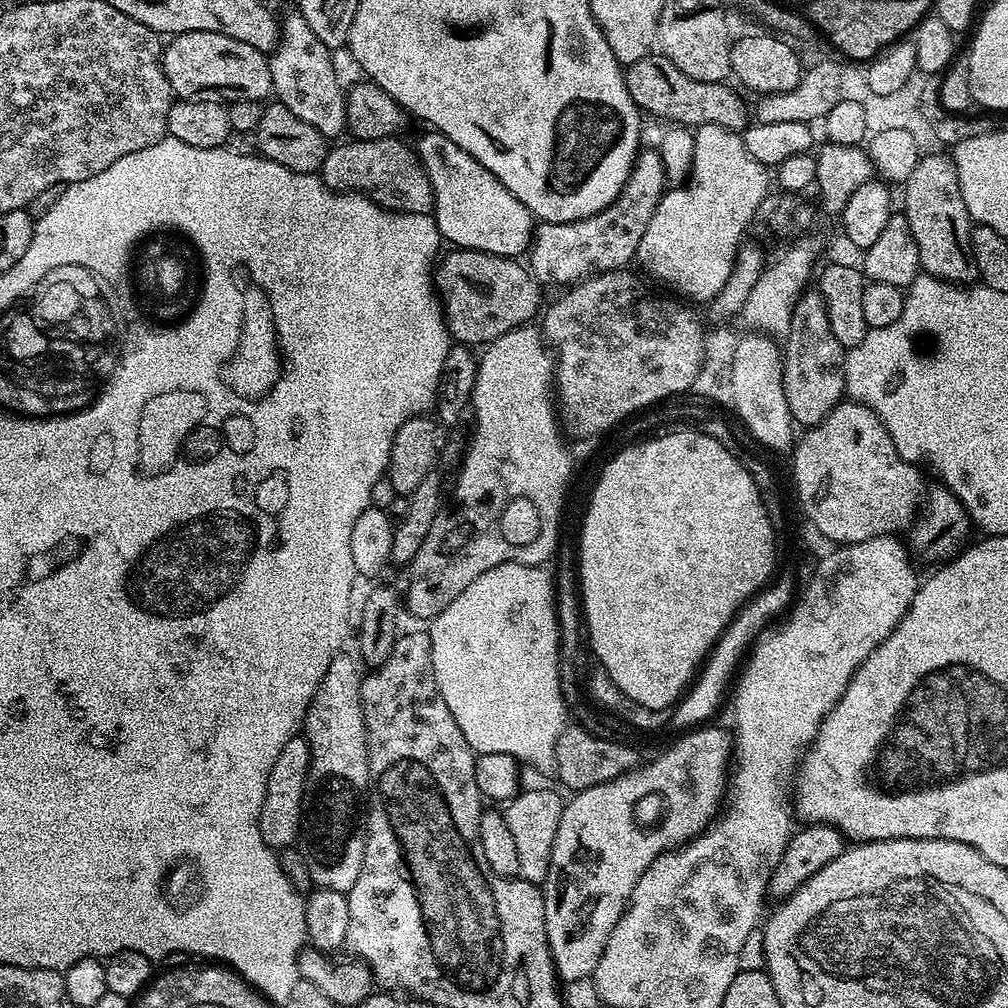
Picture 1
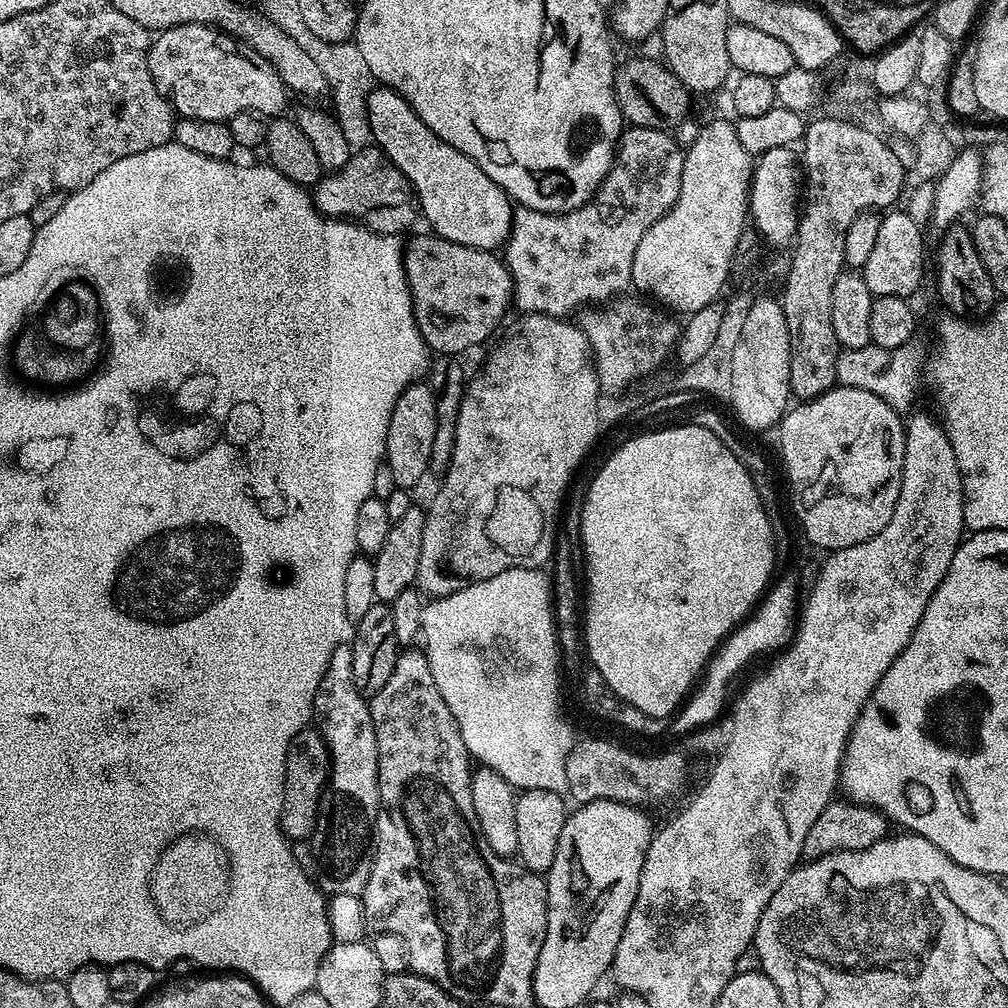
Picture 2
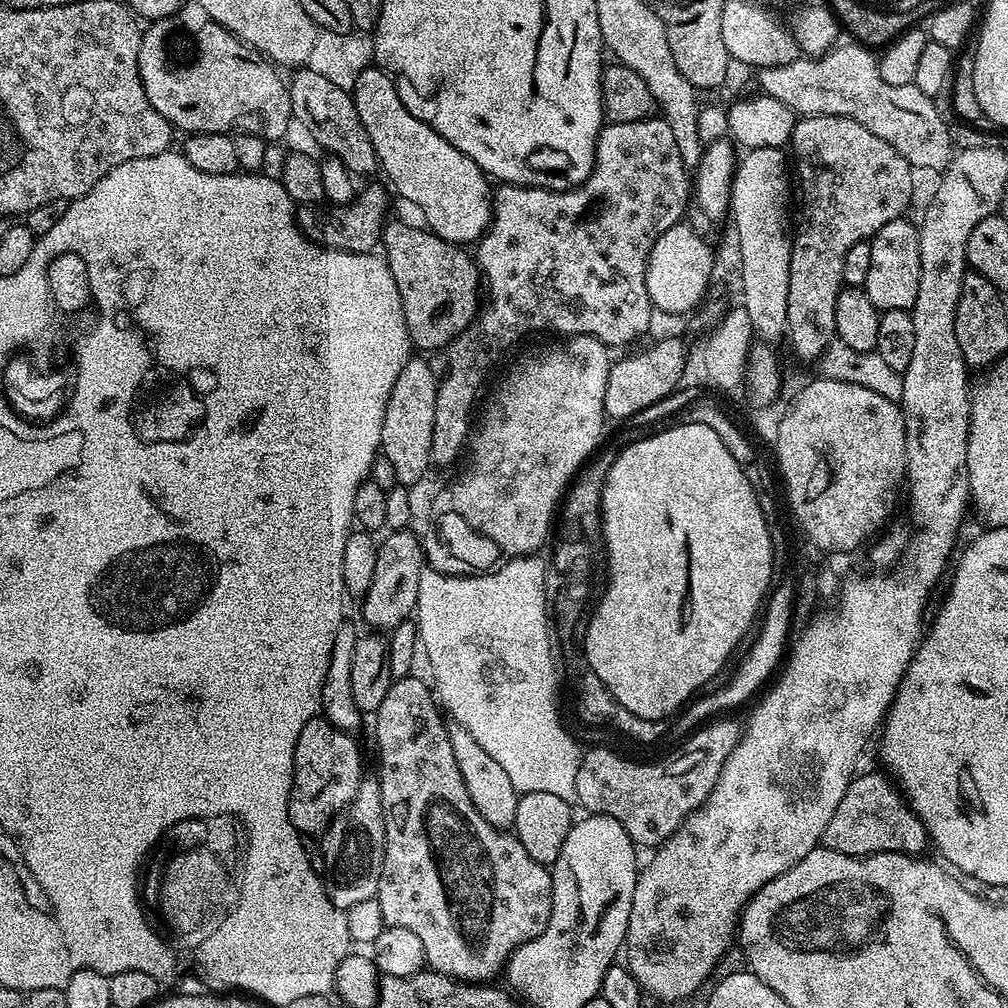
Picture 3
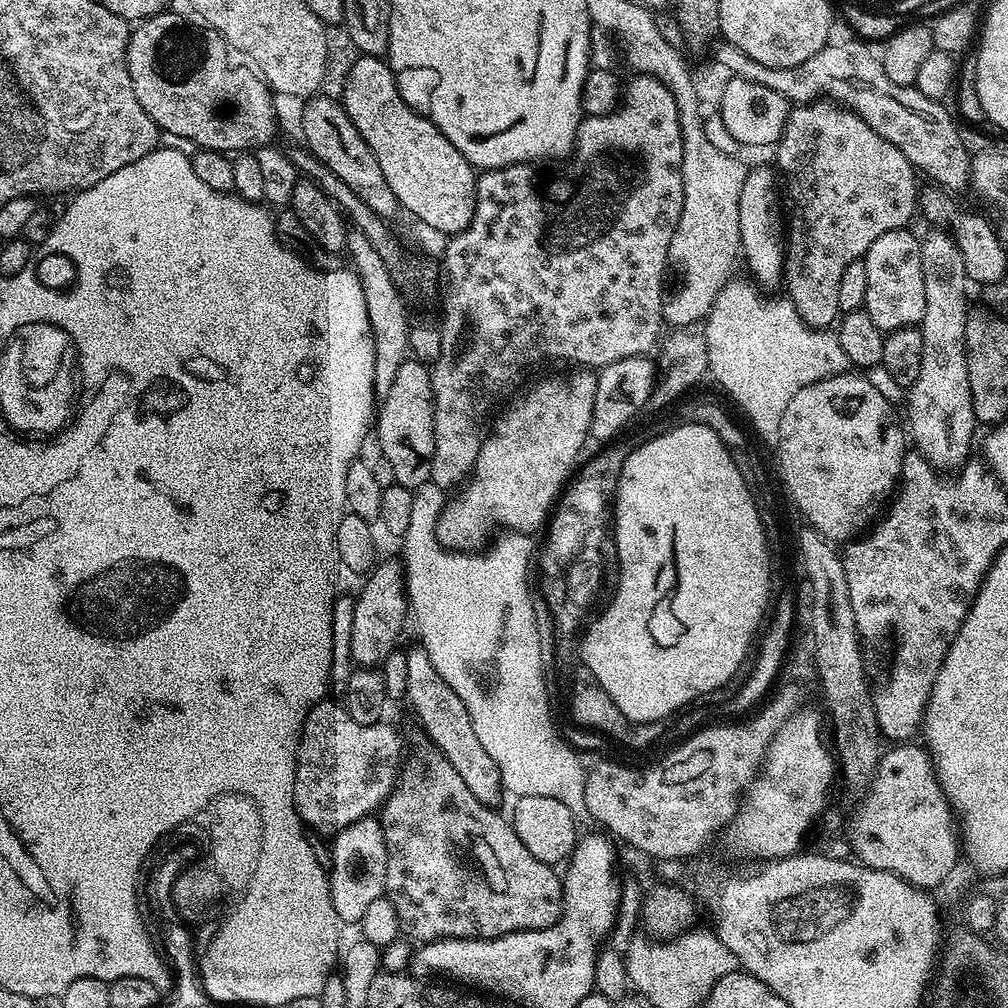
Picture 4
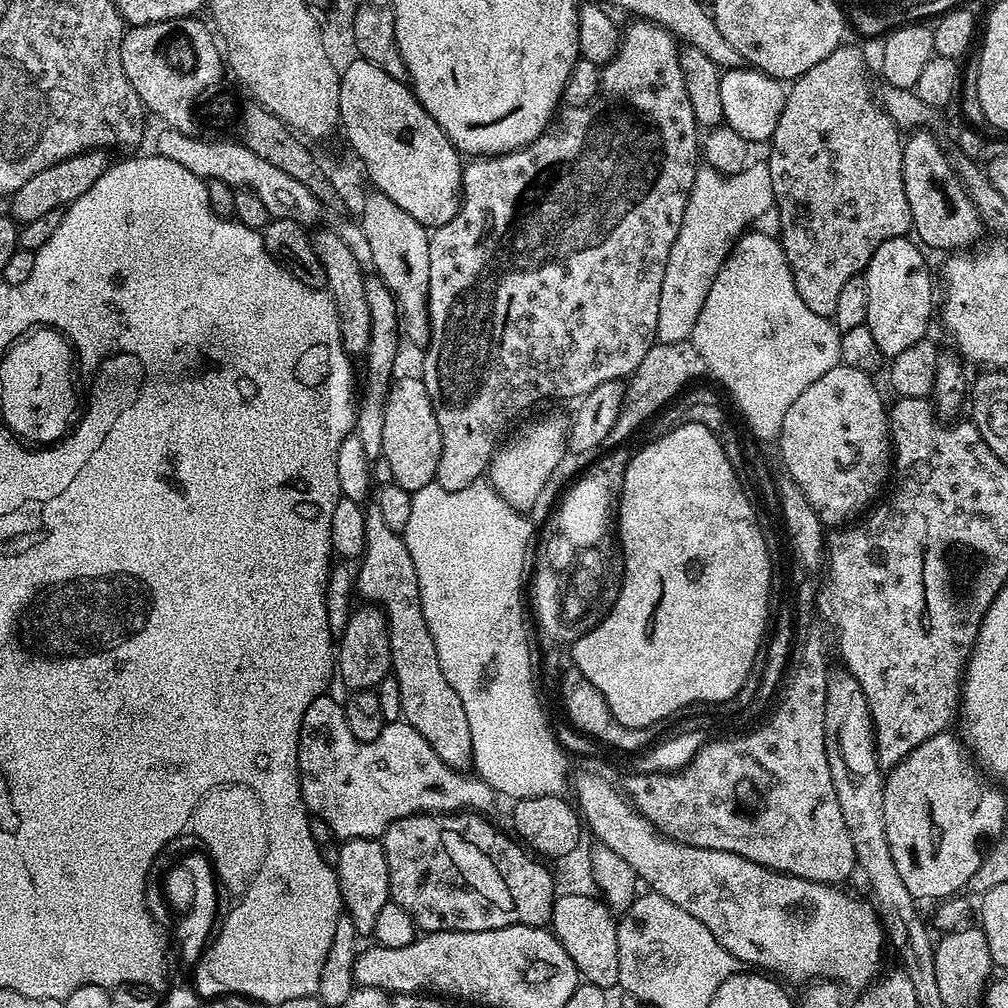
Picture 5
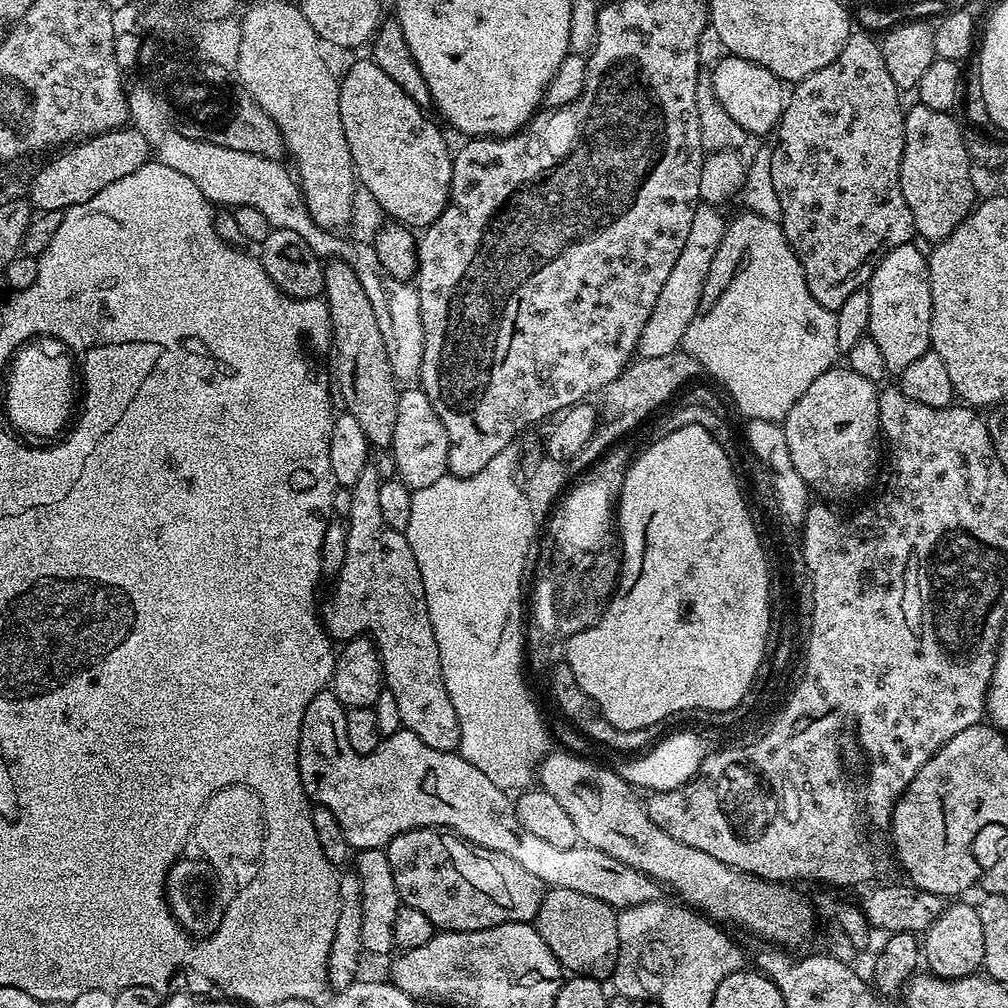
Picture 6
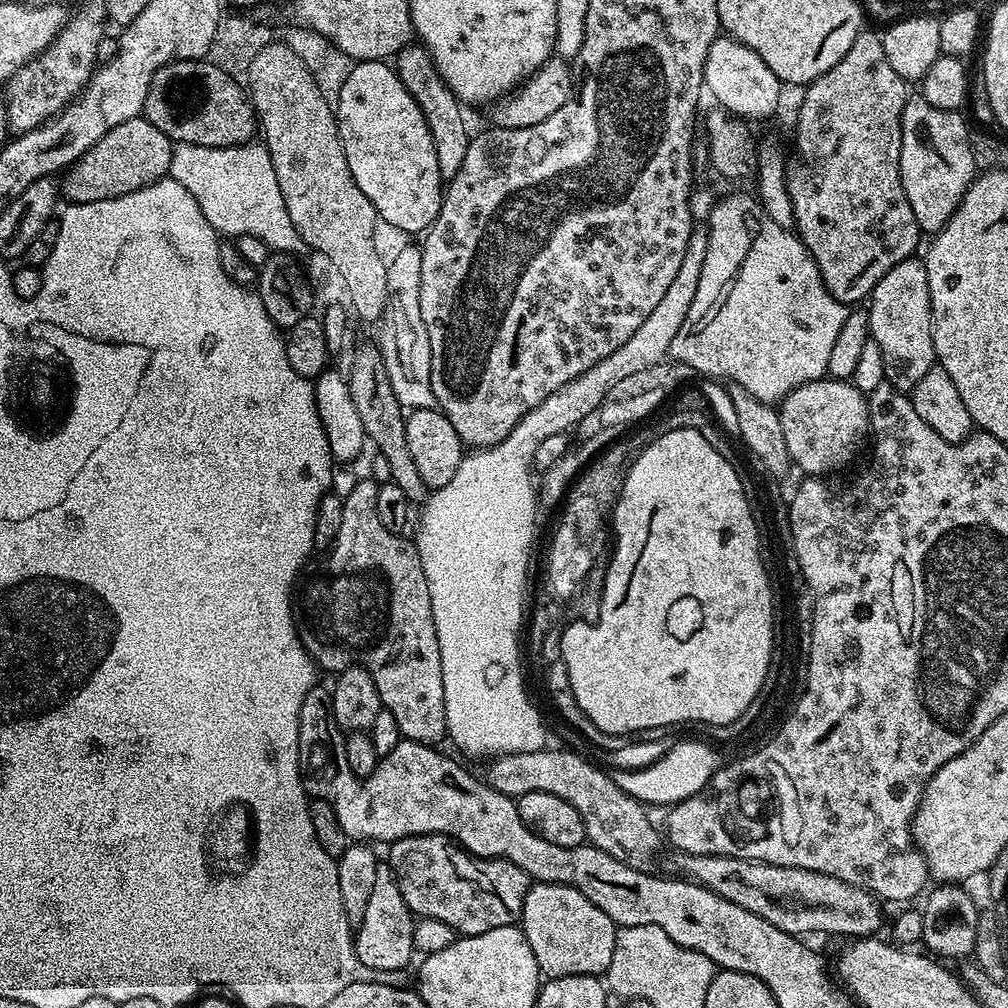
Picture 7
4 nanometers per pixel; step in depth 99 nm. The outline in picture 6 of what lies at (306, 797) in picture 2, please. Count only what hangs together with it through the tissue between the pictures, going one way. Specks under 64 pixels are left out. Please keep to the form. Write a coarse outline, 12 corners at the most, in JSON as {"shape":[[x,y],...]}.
{"shape":[[330,690],[298,766],[352,850],[415,828],[506,854],[614,910],[661,885],[597,848],[559,848],[509,793],[418,734],[359,756]]}

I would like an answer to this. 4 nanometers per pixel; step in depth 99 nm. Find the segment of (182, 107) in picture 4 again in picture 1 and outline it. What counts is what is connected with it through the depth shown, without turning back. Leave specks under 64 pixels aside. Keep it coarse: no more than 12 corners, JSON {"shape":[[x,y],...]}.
{"shape":[[221,32],[163,45],[177,97],[273,95],[269,57]]}

